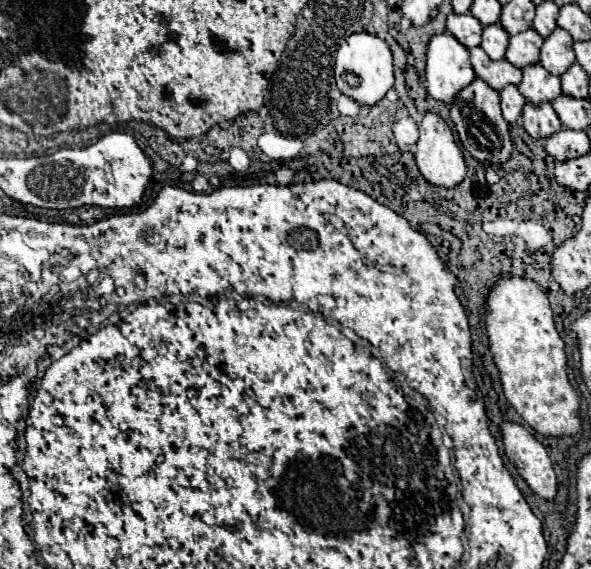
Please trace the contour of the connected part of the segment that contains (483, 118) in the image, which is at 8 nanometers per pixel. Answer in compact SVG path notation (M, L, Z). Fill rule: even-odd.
M474 78L450 104L450 118L456 126L460 142L468 148L468 152L480 160L486 166L504 164L510 158L512 142L510 142L510 126L504 122L502 110L500 110L500 94L498 90L492 90L486 82L480 82L480 78Z

